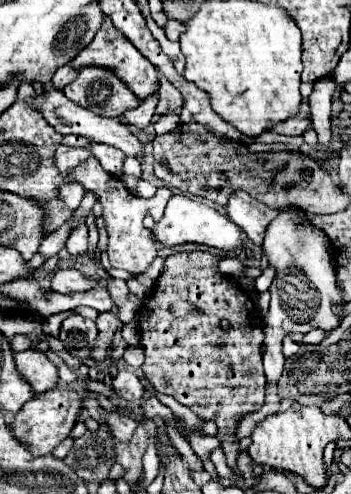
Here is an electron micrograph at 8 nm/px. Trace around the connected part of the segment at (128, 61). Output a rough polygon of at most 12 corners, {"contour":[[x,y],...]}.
{"contour":[[105,19],[71,61],[109,67],[139,99],[159,89],[155,67]]}

